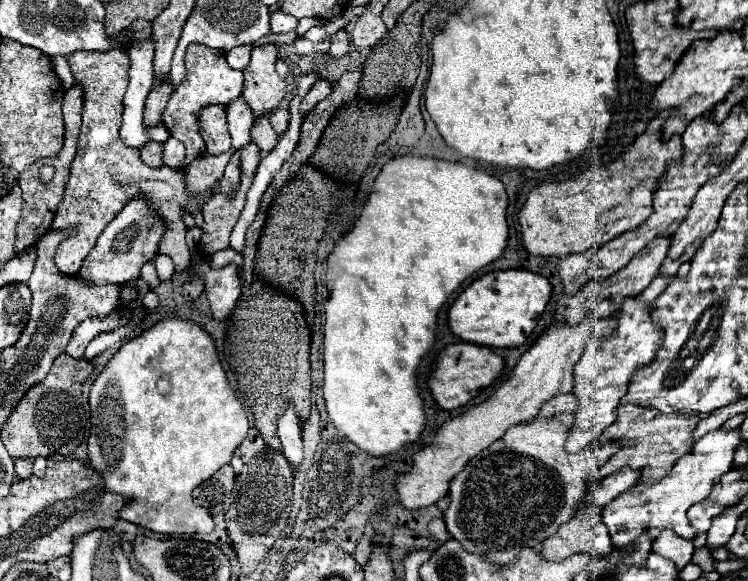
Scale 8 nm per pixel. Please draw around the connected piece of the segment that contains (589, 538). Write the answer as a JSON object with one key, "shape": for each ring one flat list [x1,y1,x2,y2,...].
{"shape":[[622,468,610,476,606,476,600,484,600,488,592,490,578,506,578,512,566,522,562,524,562,528,558,528,558,532,554,536,550,536,550,540,544,542,544,548,542,548,542,554,548,558,548,560,564,560,572,554,580,554,580,552,590,552,594,560,598,558,604,558,608,556,614,546,612,546,612,540,610,540,610,534,608,534,608,528,606,524,602,524,602,518,600,518,600,512,602,508,614,500,618,494,622,494,624,490,628,490,630,486,634,486,642,476,642,470,632,470,632,468]]}

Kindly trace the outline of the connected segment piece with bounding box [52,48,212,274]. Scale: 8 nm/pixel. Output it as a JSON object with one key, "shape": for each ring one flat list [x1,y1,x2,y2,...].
{"shape":[[108,50,108,52,74,52,68,56,68,62,70,62,70,70,72,70,72,76,74,76,74,86,76,88,82,88,84,92,84,108,82,108,82,130,80,130,80,138,78,138,78,154,70,166,70,180,66,184,66,190,64,190,64,200,60,202,58,206,58,212,54,216,54,222,52,222,52,228,76,228,76,234,66,238,58,250,56,250,56,256,54,256,54,262,56,266,66,272,66,274,76,274,84,262,84,258,88,256,88,252,94,248,98,236,102,234,102,230,114,220,114,216,124,208,124,204,134,198,136,194,146,194,150,200,154,200,154,204,158,206,158,218,166,220,170,224,168,232,164,234,162,242,160,242,160,254,168,254,172,260,174,260,174,268,178,272,182,272,188,264,190,264,190,252,186,248,186,242,184,242,184,236,186,236,186,224,184,224,184,214,192,214,190,210,190,202,196,200,196,206,198,210,204,210,206,206,206,200,210,200,212,196,212,188,210,190,204,190,202,194,198,196,192,196,188,192,188,186,186,186,186,172,184,170,174,170,174,168,148,168,142,160,140,160,140,150,134,150,134,148,128,148,120,136,118,136,118,130,122,126,122,98,124,98,124,92,126,92,126,84,128,84,128,62,130,58,126,56,126,50]]}

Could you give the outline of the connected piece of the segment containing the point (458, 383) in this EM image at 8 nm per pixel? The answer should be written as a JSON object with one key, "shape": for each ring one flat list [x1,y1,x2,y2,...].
{"shape":[[470,342,452,344,442,350,438,368,434,370,434,374,430,378,432,396,438,402,438,406,444,410,454,410,454,408,466,406,470,400,474,400,478,396,478,392,482,388,488,388,496,378,500,378,500,374,504,372,504,366,506,366,504,358,498,356,492,348,470,344]]}

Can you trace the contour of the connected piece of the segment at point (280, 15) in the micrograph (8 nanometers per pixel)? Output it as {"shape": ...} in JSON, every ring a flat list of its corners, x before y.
{"shape":[[276,10,270,18,270,26,272,26,272,32,274,34,284,34,284,32,294,32,296,26,298,26,298,18,282,12,282,10]]}

